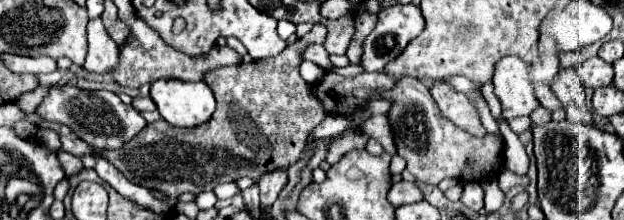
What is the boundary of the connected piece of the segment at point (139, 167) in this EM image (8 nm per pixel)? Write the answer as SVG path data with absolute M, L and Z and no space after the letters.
M315 24L309 34L287 46L281 54L249 64L225 66L209 70L205 82L217 98L217 110L209 122L195 128L175 128L163 118L151 122L117 150L97 152L93 146L77 138L67 126L45 122L37 114L29 114L25 120L41 128L53 128L59 132L63 150L81 158L85 154L99 154L107 158L127 180L143 188L159 190L169 198L177 198L183 192L213 190L221 182L233 182L241 176L259 178L263 172L275 168L293 166L305 146L309 132L327 118L321 104L309 94L309 84L299 76L301 52L307 44L321 44L325 40L325 26Z

